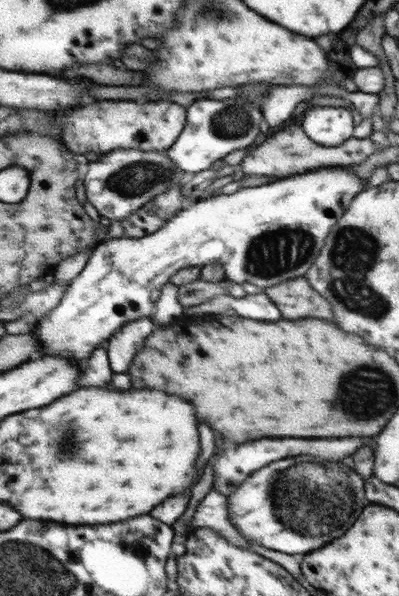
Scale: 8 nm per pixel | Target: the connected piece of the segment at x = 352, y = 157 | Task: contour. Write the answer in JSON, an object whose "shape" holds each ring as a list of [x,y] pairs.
{"shape":[[[287,127],[275,135],[270,131],[266,137],[249,148],[241,161],[240,168],[247,175],[287,177],[295,173],[305,173],[315,167],[341,166],[343,168],[345,165],[363,163],[373,153],[383,148],[383,145],[372,143],[369,138],[357,139],[355,137],[337,147],[325,147],[315,143],[315,140],[312,140],[301,127]]]}

